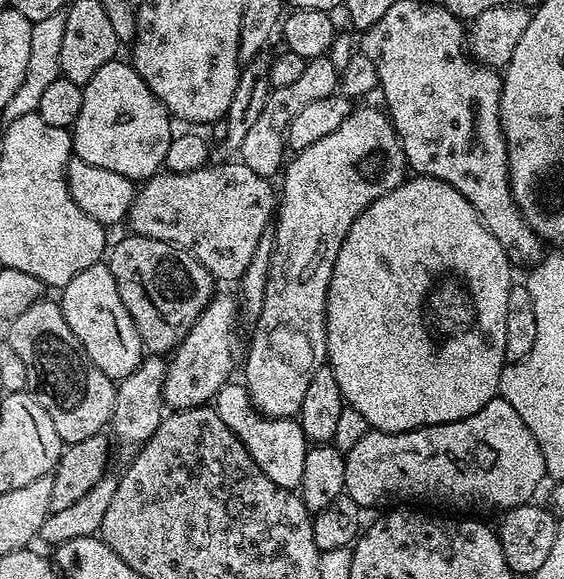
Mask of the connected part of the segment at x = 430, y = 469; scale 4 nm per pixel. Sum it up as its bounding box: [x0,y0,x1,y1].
[345,398,546,514]

